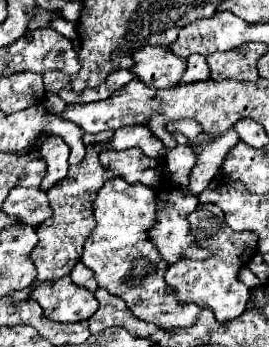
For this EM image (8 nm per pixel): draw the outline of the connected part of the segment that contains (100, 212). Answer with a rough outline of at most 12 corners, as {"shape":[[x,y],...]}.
{"shape":[[108,179],[80,261],[158,327],[188,327],[146,231],[156,193]]}

